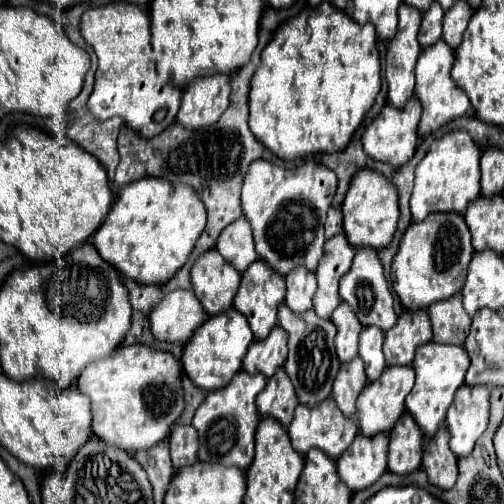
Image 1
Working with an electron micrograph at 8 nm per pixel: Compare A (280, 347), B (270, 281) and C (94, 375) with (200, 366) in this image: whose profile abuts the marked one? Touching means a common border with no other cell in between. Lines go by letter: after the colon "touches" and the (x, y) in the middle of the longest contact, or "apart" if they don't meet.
A: touches (245, 354)
B: touches (246, 320)
C: touches (182, 366)

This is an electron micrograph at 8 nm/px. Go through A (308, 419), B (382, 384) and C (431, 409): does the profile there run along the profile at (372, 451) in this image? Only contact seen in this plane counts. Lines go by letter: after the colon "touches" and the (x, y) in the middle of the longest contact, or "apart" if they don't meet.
A: touches (348, 445)
B: touches (373, 435)
C: apart

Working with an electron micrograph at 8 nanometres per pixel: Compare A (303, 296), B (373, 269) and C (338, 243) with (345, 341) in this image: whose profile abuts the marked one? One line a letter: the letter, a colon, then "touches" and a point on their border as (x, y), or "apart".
A: apart
B: touches (353, 312)
C: touches (334, 309)

